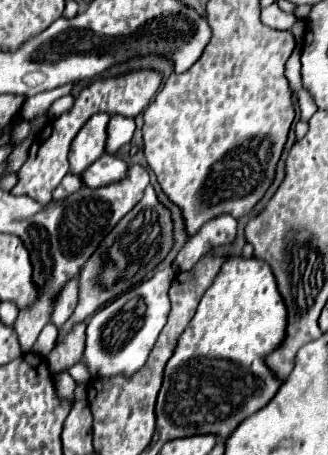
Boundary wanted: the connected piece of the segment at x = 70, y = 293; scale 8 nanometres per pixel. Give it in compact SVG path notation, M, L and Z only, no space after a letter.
M70 280L68 288L60 294L60 300L56 302L56 310L52 312L52 324L60 330L62 324L72 316L76 304L78 304L78 280Z

